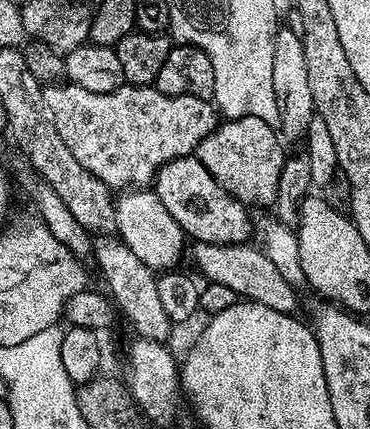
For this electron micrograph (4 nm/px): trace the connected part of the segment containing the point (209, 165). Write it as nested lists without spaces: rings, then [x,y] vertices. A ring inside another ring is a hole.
[[[235,116],[223,119],[208,139],[200,142],[196,155],[204,170],[208,170],[208,174],[212,174],[212,178],[216,178],[216,182],[220,182],[220,186],[240,203],[270,206],[278,193],[280,174],[288,159],[287,153],[282,153],[281,143],[275,125],[260,118]]]

